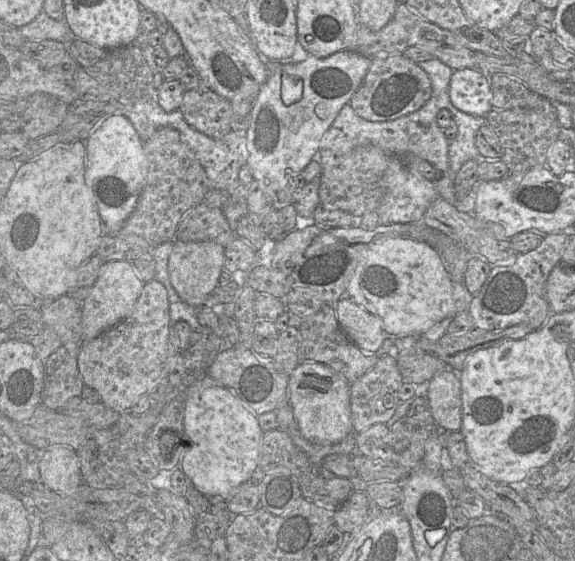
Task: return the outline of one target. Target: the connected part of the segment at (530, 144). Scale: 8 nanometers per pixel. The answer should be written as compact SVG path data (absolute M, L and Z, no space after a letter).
M543 97L541 104L531 109L491 109L485 118L503 149L522 154L530 166L546 166L547 151L559 139L557 113L550 100Z

